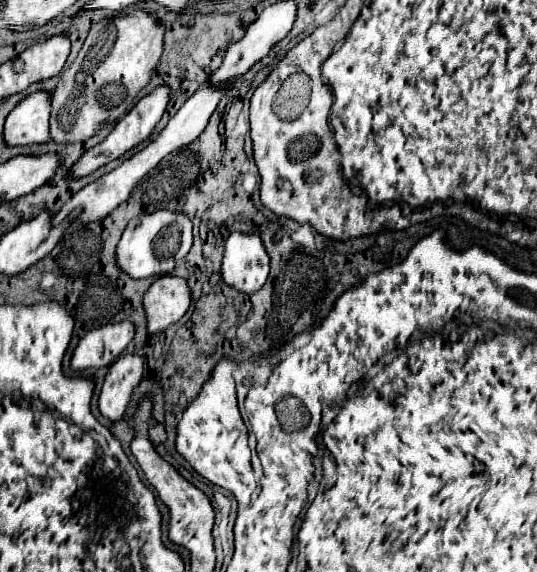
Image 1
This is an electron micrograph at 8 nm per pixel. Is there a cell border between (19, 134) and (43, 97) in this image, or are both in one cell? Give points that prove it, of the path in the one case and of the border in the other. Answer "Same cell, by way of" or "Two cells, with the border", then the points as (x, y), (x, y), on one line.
Same cell, by way of (26, 114)

